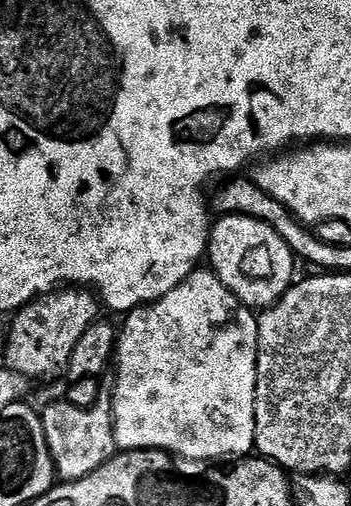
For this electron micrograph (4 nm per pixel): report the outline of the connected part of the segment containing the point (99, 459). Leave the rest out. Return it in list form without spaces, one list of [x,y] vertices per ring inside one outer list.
[[[102,390],[99,401],[95,401],[95,405],[90,407],[71,405],[68,401],[53,403],[41,411],[41,420],[43,433],[47,433],[47,449],[53,458],[53,469],[58,480],[66,483],[79,481],[87,477],[87,473],[95,473],[99,465],[106,463],[119,450],[113,424],[112,390]]]

